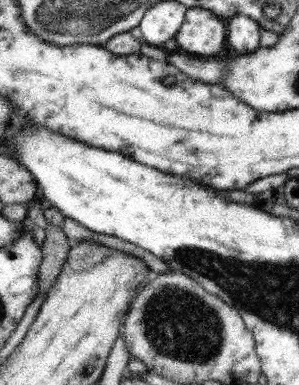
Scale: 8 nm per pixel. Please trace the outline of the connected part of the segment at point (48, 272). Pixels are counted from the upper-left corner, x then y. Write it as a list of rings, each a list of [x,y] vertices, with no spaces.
[[[46,225],[46,239],[42,243],[42,265],[38,269],[38,291],[36,295],[48,293],[62,271],[62,265],[68,259],[70,241],[64,237],[62,227],[50,227]]]

